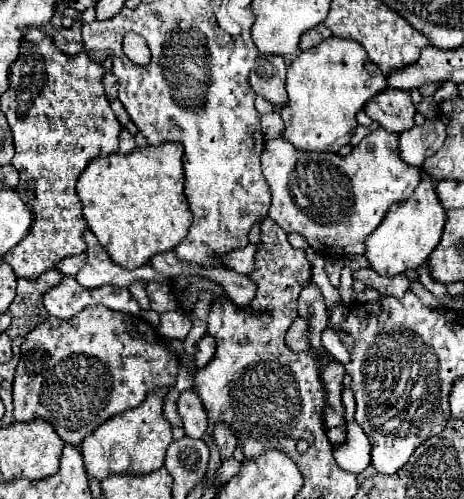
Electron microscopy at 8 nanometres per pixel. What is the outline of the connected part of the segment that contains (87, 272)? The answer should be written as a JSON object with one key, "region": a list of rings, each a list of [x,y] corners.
{"region":[[[85,232],[85,242],[87,242],[87,264],[77,272],[77,282],[83,288],[101,288],[105,284],[115,286],[115,288],[129,288],[133,282],[139,280],[157,280],[157,282],[167,282],[167,278],[159,276],[149,264],[127,270],[119,264],[113,264],[109,260],[109,254],[101,248],[99,240],[93,236],[93,232]]]}

